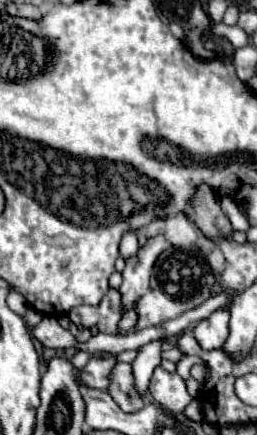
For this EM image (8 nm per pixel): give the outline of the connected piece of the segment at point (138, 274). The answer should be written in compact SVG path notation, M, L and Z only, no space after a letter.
M158 235L158 237L148 239L136 257L126 261L126 269L122 271L122 285L118 289L122 295L122 311L124 311L118 323L120 335L128 335L136 327L136 321L138 321L138 315L134 311L136 303L148 291L154 261L168 247L170 243L162 235Z

